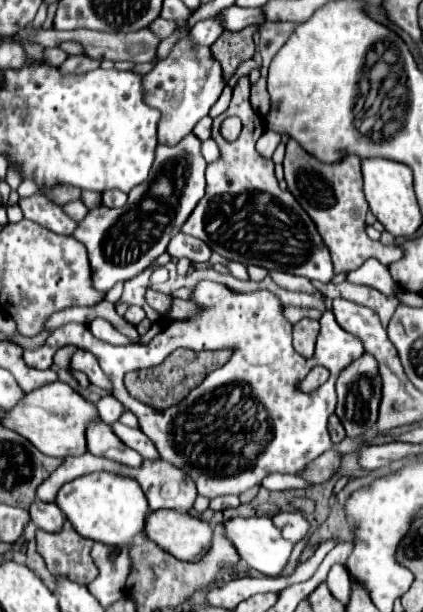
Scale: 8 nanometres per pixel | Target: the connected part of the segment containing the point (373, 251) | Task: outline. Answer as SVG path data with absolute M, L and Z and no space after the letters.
M293 138L287 142L287 152L283 160L287 188L317 224L323 242L327 242L327 248L331 250L337 274L359 268L367 258L377 258L385 266L403 258L401 246L385 246L365 234L365 214L369 206L361 190L363 180L359 162L361 160L357 158L357 154L347 154L339 162L321 162L319 158L303 150L301 144Z

